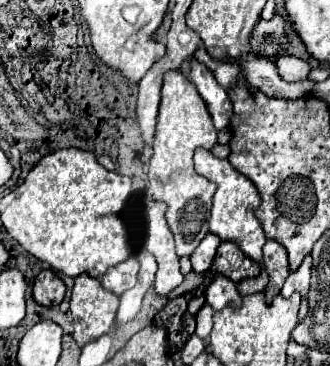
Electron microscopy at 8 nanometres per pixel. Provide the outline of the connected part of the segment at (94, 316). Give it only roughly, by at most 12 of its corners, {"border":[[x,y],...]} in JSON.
{"border":[[79,275],[71,295],[79,347],[109,333],[120,298]]}

